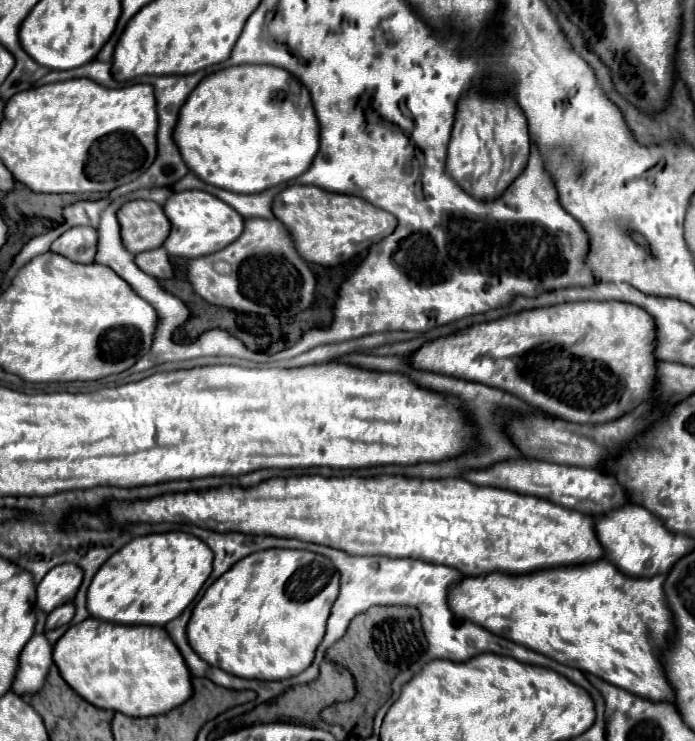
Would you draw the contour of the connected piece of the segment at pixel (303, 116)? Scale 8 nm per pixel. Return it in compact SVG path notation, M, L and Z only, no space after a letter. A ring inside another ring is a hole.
M236 65L206 75L178 111L172 133L188 171L232 193L260 193L296 179L318 151L318 121L308 89L274 65Z

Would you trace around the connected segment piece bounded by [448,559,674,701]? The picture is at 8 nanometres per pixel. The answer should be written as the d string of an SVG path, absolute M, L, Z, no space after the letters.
M596 559L596 563L550 567L524 575L488 573L480 577L462 577L448 589L448 603L454 617L460 621L476 623L498 637L520 643L558 663L596 675L616 687L632 691L634 695L672 701L674 697L660 665L660 651L672 635L672 613L668 611L662 583L664 577L660 575L652 579L634 579L624 575L618 567L612 567L606 559Z

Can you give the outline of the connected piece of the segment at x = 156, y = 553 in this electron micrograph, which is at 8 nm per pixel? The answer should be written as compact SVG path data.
M184 531L136 537L116 551L94 575L88 587L88 613L94 619L122 625L166 625L198 595L212 573L212 551Z

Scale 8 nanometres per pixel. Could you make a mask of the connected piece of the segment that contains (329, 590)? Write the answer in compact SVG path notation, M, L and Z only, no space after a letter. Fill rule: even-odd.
M312 551L252 553L218 577L196 603L186 627L188 643L202 661L236 677L260 681L294 677L314 659L330 607L338 597L338 581L332 561Z

